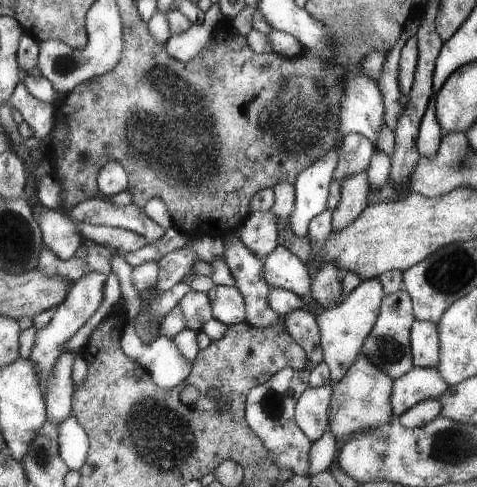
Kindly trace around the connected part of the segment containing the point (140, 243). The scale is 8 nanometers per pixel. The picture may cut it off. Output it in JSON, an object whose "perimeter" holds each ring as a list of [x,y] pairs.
{"perimeter":[[[83,221],[77,222],[77,227],[85,241],[93,240],[95,244],[112,247],[121,254],[137,251],[149,244],[142,235],[123,228],[96,226]]]}

